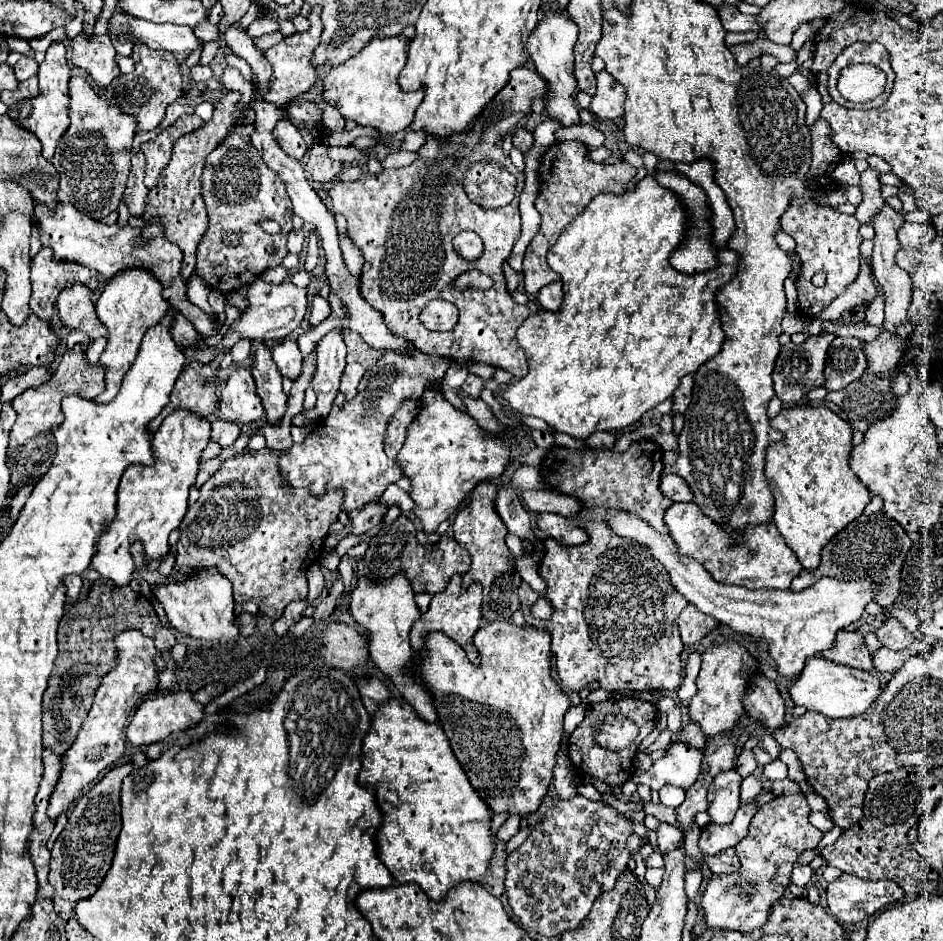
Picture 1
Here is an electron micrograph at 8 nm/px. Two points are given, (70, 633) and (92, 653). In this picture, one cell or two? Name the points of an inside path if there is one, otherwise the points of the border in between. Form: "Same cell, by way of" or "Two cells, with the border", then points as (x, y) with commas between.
Same cell, by way of (80, 643)

